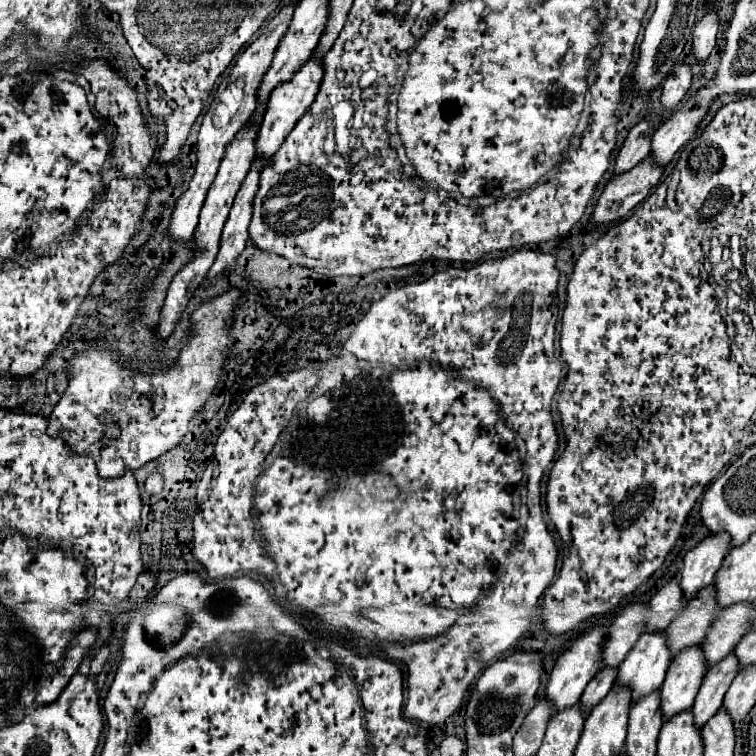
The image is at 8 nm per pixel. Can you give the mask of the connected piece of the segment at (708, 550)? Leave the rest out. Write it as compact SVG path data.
M717 534L705 538L693 550L685 554L683 570L679 572L679 586L683 590L683 600L689 602L697 596L697 592L711 584L723 554L729 550L729 536Z

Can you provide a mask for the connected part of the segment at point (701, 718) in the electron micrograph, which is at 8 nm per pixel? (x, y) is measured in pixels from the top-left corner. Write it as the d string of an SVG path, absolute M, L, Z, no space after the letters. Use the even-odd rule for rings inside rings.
M733 654L727 660L721 660L719 664L715 664L715 668L707 670L703 684L697 692L695 704L691 708L695 728L703 728L703 724L707 724L707 720L717 714L717 710L721 708L723 696L731 686L731 680L737 676L737 672L739 672L739 666L735 664Z

